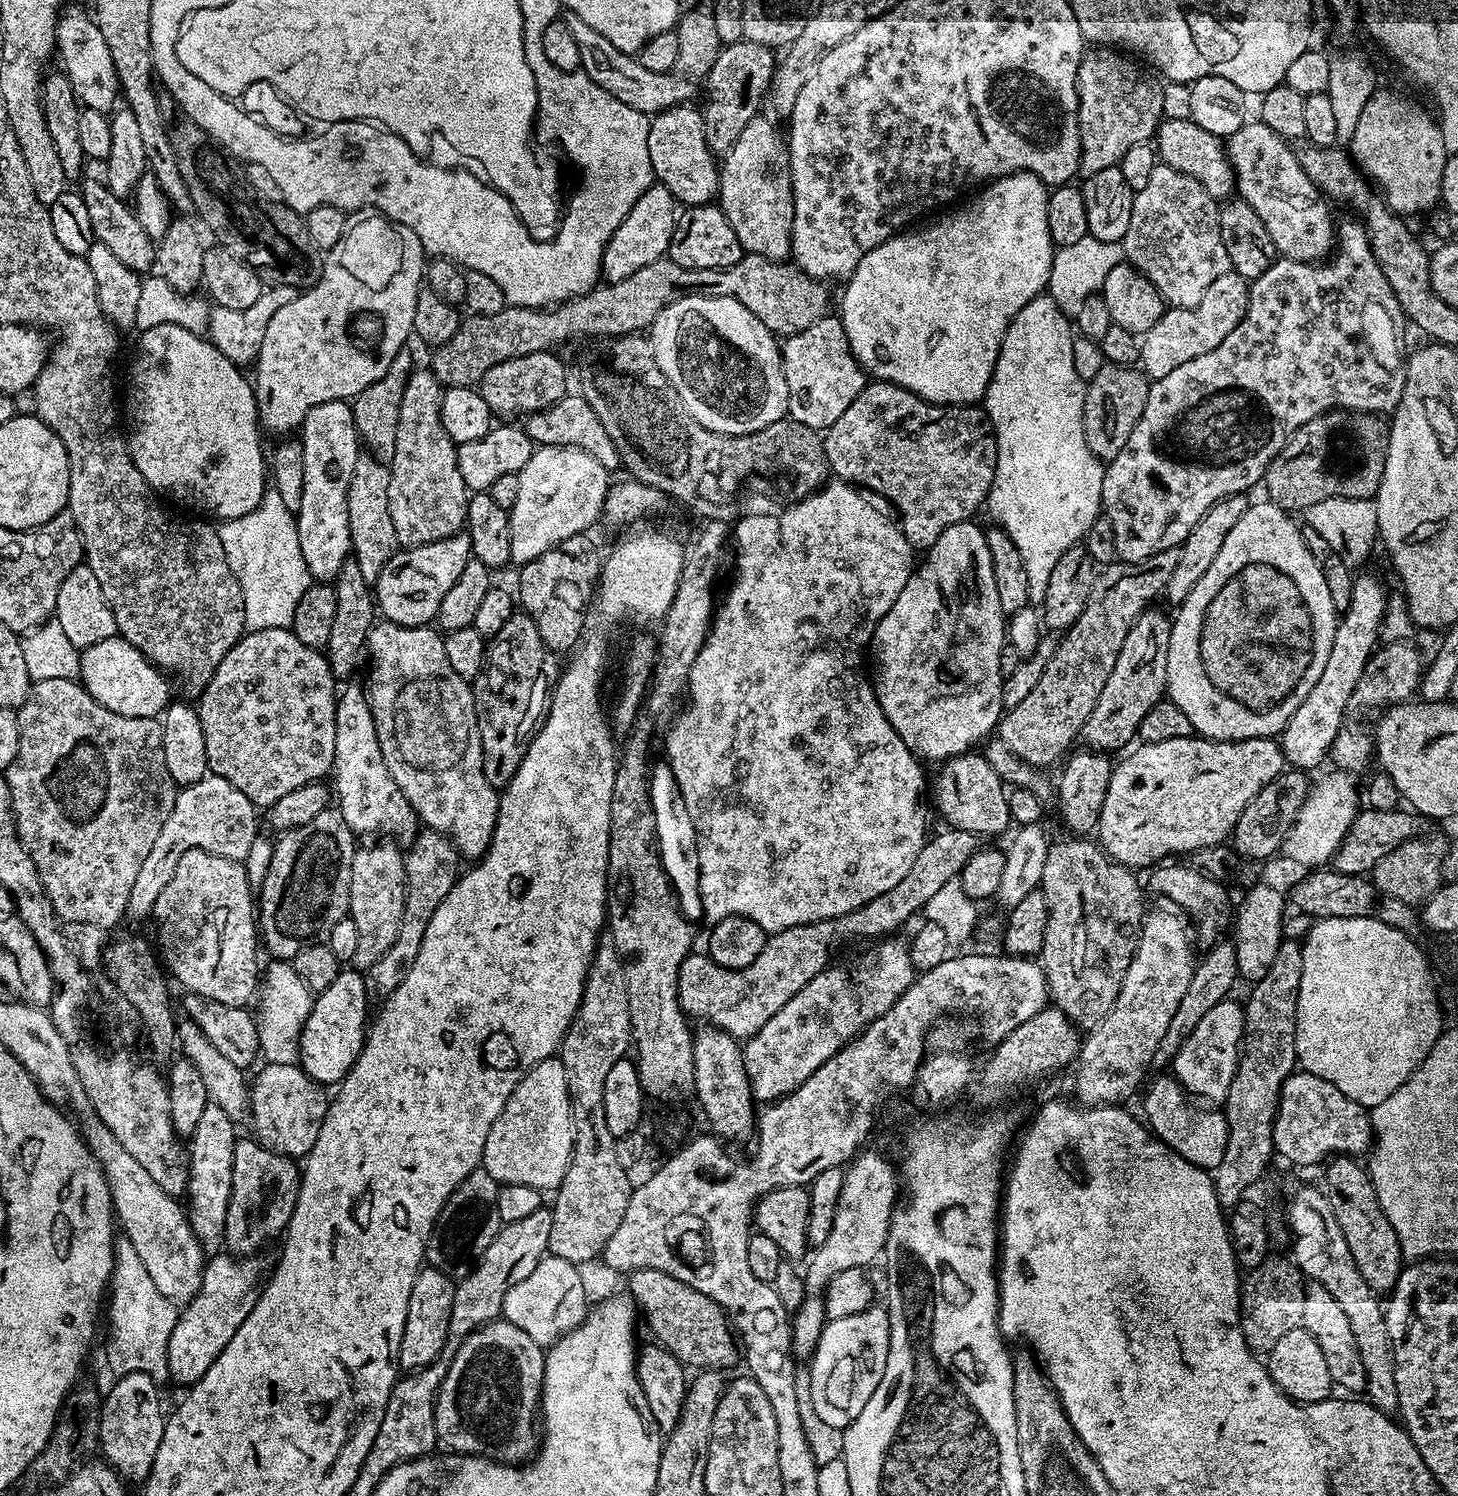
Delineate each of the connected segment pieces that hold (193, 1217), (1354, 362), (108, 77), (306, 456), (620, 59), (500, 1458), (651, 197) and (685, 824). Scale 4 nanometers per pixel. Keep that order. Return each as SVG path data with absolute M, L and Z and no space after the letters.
M208 1103L206 1110L202 1110L198 1127L187 1141L186 1155L188 1158L188 1190L186 1193L186 1211L188 1221L196 1237L200 1239L200 1246L205 1257L211 1258L224 1248L224 1227L226 1226L226 1206L230 1206L230 1190L232 1189L232 1175L234 1174L234 1146L238 1139L237 1125L233 1124L230 1114L222 1110L222 1106Z
M1359 219L1339 221L1338 231L1335 233L1334 251L1323 262L1307 264L1301 260L1285 260L1278 258L1257 280L1251 281L1248 290L1248 312L1210 350L1210 354L1202 354L1198 358L1190 358L1190 362L1178 366L1178 370L1170 370L1166 378L1151 381L1148 389L1146 410L1142 410L1142 418L1138 418L1138 426L1134 426L1134 434L1130 434L1126 446L1113 460L1107 461L1102 478L1102 498L1100 507L1103 515L1107 516L1110 526L1114 526L1114 542L1116 555L1124 562L1138 562L1158 554L1162 550L1179 548L1182 541L1188 537L1190 530L1224 496L1233 496L1239 492L1247 493L1261 483L1268 464L1284 448L1284 443L1294 435L1301 426L1310 422L1310 418L1322 415L1323 412L1333 410L1347 410L1350 412L1371 412L1373 414L1391 414L1396 411L1398 402L1402 398L1404 389L1405 353L1400 353L1400 336L1396 333L1396 320L1392 317L1400 312L1398 298L1394 298L1394 290L1390 290L1390 282L1386 282L1386 274L1382 274L1382 266L1374 258L1374 250L1368 241L1368 232Z
M65 7L56 21L56 52L58 60L60 56L64 63L63 71L70 78L70 86L74 86L74 94L81 105L107 113L117 103L121 90L114 70L114 58L110 58L110 50L95 19L80 8Z
M331 400L314 406L314 410L306 414L298 439L304 448L302 463L306 466L306 474L302 474L302 506L295 513L298 546L302 546L302 558L306 558L313 581L332 582L352 551L346 498L354 462L362 454L362 445L354 426L351 403Z
M565 11L562 18L566 22L571 36L574 37L574 42L578 45L579 71L584 72L590 78L590 82L602 86L602 90L606 90L606 94L618 98L618 102L626 102L626 106L651 118L658 112L676 108L693 99L691 96L696 92L696 84L688 76L677 74L675 71L654 74L654 70L646 70L646 66L642 66L642 62L633 53L618 50L618 46L614 46L614 42L602 38L602 34L598 34L598 30L594 30L594 26L582 22L582 18L578 18L578 14Z
M503 1318L491 1320L488 1324L483 1324L478 1330L474 1330L458 1346L458 1354L454 1354L454 1362L450 1362L450 1370L446 1370L446 1378L442 1378L442 1386L436 1395L436 1409L434 1410L434 1422L436 1423L436 1439L441 1445L445 1444L445 1449L451 1450L456 1454L466 1456L482 1456L485 1460L496 1460L500 1464L523 1465L532 1459L538 1451L538 1441L541 1439L542 1432L538 1427L538 1421L542 1416L542 1397L544 1395L544 1358L545 1349L526 1330L518 1330L508 1320Z
M653 182L630 206L630 214L622 218L622 226L614 230L606 250L602 254L600 270L603 279L609 284L622 282L622 278L630 278L630 274L642 270L642 266L650 266L650 262L665 259L672 235L676 229L678 205L676 199L659 182Z
M667 761L653 763L649 786L652 810L654 810L655 836L663 870L668 876L678 900L678 906L687 920L701 921L704 917L700 894L700 867L698 866L697 835L694 822L687 813L686 802L678 789L677 779Z

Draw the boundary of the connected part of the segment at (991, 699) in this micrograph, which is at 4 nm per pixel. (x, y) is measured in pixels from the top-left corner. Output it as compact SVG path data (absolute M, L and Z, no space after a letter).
M965 522L946 526L942 534L938 534L938 542L934 542L927 549L924 561L919 561L918 567L913 571L911 578L902 586L902 594L894 601L894 606L886 610L886 614L878 622L876 633L872 635L870 645L870 679L872 687L876 690L876 697L882 706L882 714L894 726L894 730L913 753L924 759L943 762L950 757L958 756L966 751L971 751L976 745L983 743L988 737L997 731L1005 711L1002 702L1002 690L1004 689L1005 669L1000 669L1000 651L1006 648L1006 613L1002 606L998 606L998 589L994 586L994 566L990 562L990 550L986 546L984 537L985 529L979 528L976 522Z

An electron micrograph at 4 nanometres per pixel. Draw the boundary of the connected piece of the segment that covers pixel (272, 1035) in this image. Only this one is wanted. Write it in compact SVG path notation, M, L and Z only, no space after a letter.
M272 958L267 962L269 964L263 969L258 984L258 1003L254 1008L260 1056L267 1063L278 1066L299 1065L302 1026L306 1026L306 1018L310 1018L314 993L302 978L298 978L298 974L294 974L289 961Z

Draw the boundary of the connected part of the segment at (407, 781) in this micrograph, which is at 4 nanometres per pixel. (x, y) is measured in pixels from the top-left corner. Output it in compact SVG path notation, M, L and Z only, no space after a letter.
M387 622L377 623L368 636L366 652L370 660L372 656L372 669L368 672L368 684L366 683L368 705L372 711L374 726L378 734L378 746L382 746L382 758L386 758L386 770L390 770L394 782L398 782L402 794L406 794L406 798L410 802L410 806L415 810L417 817L419 817L423 823L425 820L425 822L428 823L425 825L427 825L431 831L440 832L444 836L450 836L452 838L452 845L460 851L461 857L463 857L465 861L479 861L484 853L488 851L488 847L492 841L494 826L498 818L500 792L493 784L486 782L486 774L482 770L482 738L478 730L476 703L472 697L472 688L470 687L469 681L463 680L458 674L454 674L454 670L446 658L444 636L432 626L411 628L410 626L402 626L401 624L389 624Z

